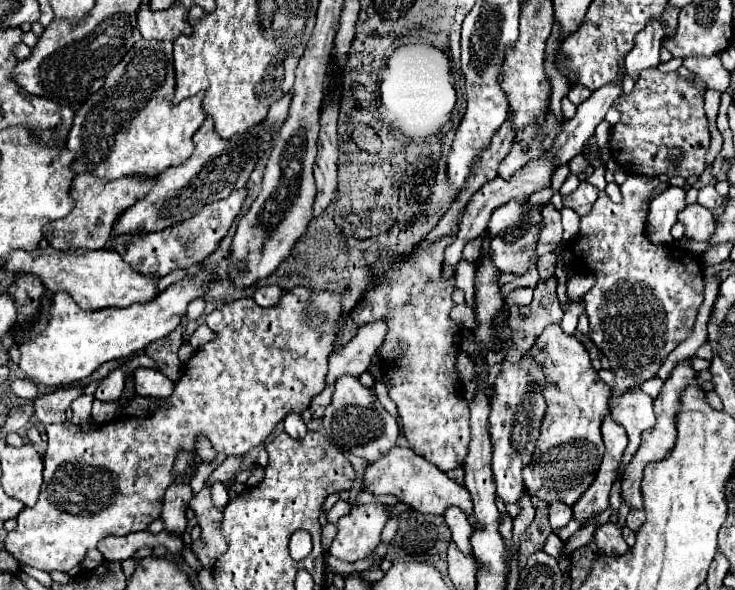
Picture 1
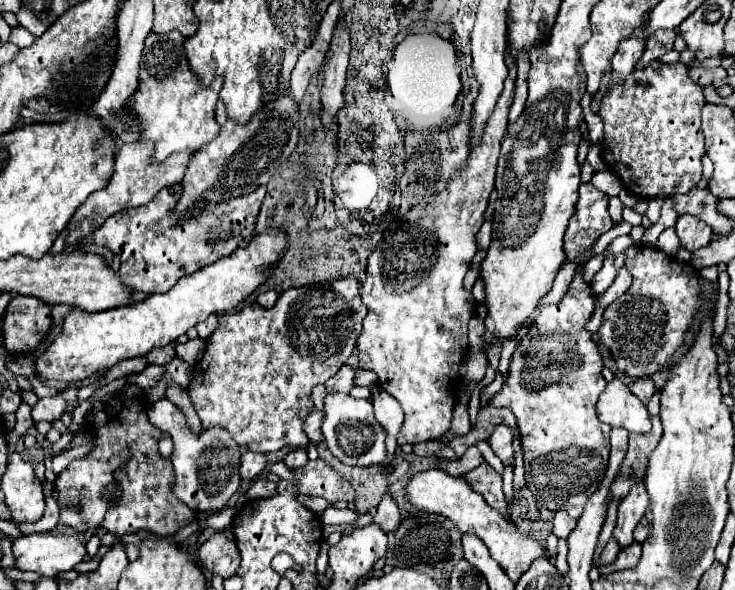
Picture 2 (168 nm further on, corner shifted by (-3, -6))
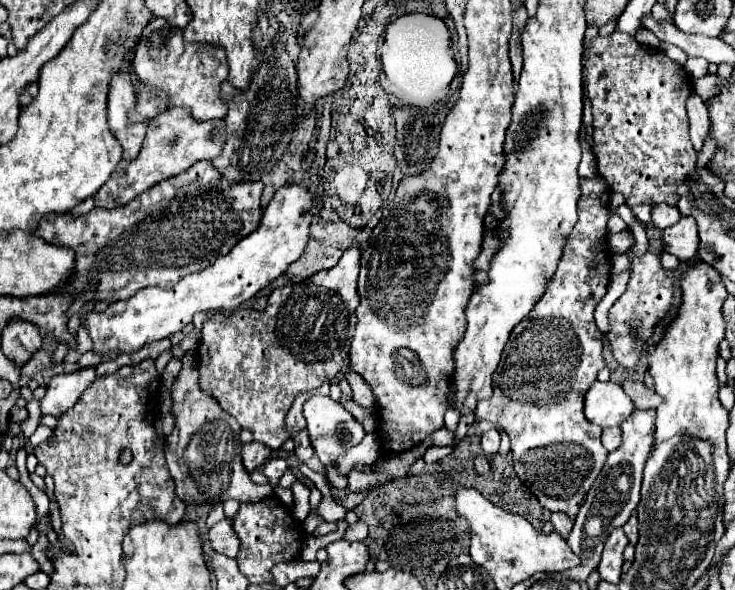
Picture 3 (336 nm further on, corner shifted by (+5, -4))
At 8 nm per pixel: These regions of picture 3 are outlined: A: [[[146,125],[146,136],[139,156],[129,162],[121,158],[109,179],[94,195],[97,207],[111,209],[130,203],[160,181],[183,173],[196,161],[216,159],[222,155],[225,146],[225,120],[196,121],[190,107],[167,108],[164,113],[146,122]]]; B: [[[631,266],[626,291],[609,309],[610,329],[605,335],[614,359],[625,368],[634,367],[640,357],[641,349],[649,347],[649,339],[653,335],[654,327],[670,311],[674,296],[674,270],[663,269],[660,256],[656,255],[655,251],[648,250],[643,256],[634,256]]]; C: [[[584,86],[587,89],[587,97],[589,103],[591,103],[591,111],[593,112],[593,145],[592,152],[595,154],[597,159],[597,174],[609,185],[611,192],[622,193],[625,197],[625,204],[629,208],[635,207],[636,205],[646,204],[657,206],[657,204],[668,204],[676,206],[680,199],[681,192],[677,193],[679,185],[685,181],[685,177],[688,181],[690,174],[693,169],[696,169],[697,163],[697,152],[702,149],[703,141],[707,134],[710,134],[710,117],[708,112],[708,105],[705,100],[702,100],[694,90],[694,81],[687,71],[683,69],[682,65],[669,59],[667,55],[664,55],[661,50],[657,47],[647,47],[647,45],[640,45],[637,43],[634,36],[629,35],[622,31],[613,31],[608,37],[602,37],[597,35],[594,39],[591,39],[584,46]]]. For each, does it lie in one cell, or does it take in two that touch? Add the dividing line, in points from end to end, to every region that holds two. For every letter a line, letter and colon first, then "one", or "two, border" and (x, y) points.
A: one
B: one
C: two, border (694, 90), (686, 98), (685, 112), (689, 126), (689, 140), (696, 152)

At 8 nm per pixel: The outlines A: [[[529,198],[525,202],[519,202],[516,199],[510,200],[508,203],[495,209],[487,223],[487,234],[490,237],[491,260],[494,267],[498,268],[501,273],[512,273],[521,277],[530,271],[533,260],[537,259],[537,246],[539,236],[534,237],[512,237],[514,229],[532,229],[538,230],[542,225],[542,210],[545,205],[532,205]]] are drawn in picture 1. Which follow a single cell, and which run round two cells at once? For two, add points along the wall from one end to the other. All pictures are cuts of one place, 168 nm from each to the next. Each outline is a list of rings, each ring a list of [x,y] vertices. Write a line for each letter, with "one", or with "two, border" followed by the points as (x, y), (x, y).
A: one

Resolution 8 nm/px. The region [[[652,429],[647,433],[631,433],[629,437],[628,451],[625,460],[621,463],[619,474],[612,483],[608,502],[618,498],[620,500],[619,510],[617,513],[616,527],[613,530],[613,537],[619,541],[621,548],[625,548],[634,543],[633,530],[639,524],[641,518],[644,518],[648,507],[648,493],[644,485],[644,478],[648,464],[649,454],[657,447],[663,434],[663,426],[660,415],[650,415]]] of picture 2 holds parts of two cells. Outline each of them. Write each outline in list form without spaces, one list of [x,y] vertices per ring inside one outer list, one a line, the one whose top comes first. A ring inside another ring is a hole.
[[[650,415],[650,419],[652,429],[649,432],[630,434],[628,451],[612,483],[608,502],[616,498],[623,500],[634,482],[644,480],[649,454],[657,447],[664,431],[660,415]]]
[[[644,480],[634,482],[632,489],[620,500],[617,513],[616,527],[613,530],[613,537],[619,541],[621,548],[625,548],[634,543],[633,530],[644,518],[648,507],[648,493],[644,485]]]

